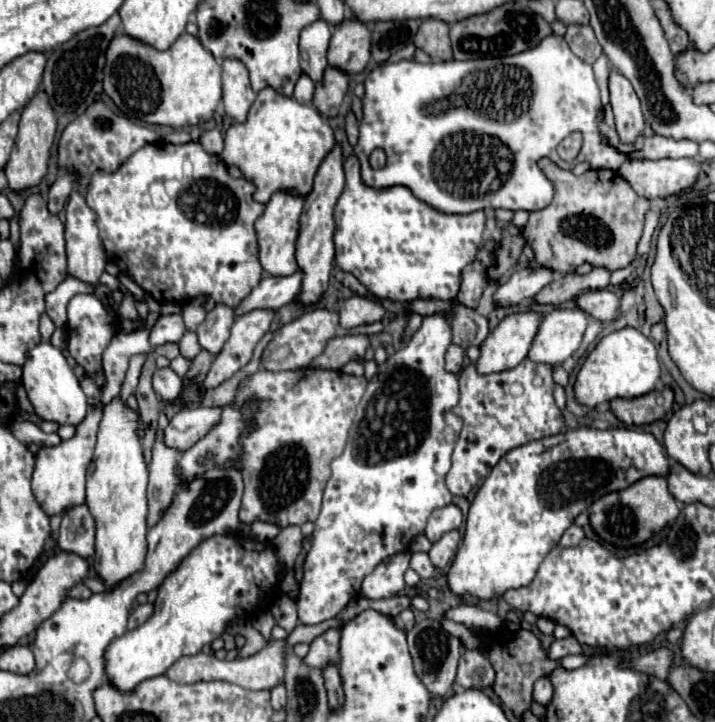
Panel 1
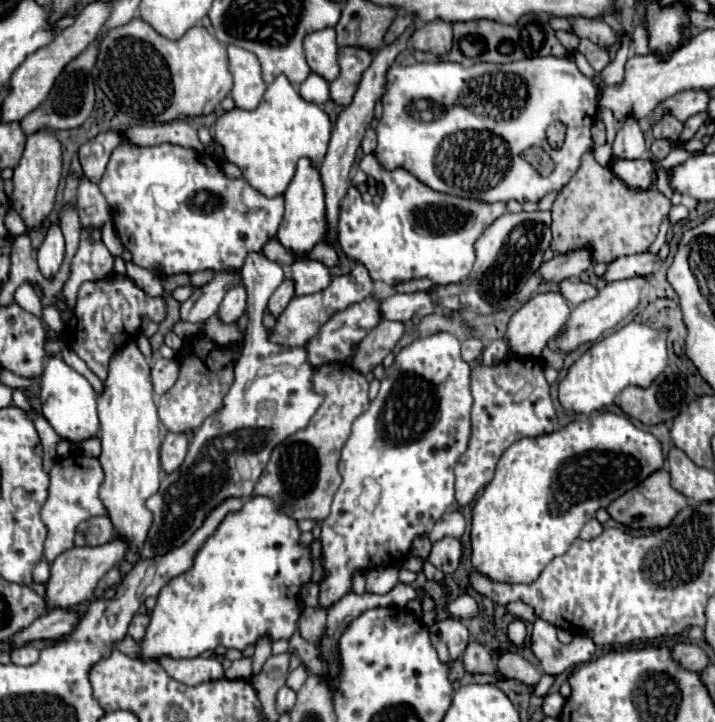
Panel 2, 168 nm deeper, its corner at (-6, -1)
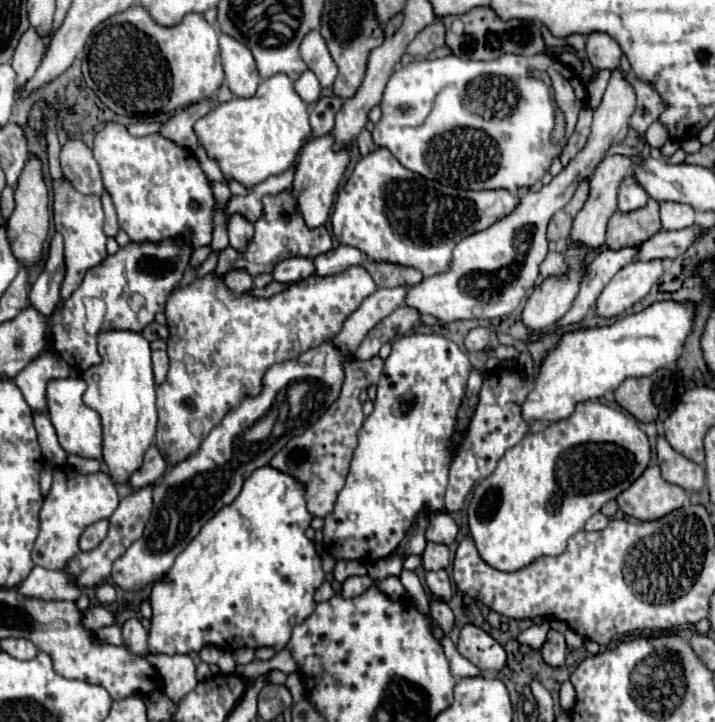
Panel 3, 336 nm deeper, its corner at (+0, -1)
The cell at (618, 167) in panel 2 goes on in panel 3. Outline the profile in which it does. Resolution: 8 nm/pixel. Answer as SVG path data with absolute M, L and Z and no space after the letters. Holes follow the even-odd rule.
M632 176L624 178L618 190L618 210L632 212L642 208L646 202L648 202L648 194L644 192L644 188L640 188L640 184Z

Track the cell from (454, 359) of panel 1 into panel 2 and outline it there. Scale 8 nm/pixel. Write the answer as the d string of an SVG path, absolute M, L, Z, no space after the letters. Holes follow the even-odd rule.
M468 338L468 340L464 340L462 342L462 360L466 360L466 362L474 362L474 360L478 360L480 358L480 354L482 354L482 342L478 340L478 338Z

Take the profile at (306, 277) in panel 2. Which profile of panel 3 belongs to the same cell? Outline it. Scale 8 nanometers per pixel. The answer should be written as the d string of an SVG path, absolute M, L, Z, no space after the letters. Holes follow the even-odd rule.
M340 244L338 248L334 250L328 250L320 256L314 258L314 264L316 264L316 274L320 276L332 276L332 274L338 274L350 266L356 266L364 262L364 254L360 258L360 250L354 248L354 246L344 246Z

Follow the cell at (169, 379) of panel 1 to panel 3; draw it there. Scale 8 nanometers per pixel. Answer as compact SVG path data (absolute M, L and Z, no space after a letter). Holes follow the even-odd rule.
M154 350L152 362L154 362L154 380L156 380L156 384L162 384L166 380L166 374L168 374L168 354L166 354L166 350Z

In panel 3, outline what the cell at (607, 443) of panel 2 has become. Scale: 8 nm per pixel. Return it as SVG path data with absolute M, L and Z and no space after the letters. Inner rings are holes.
M598 400L576 404L572 416L550 424L548 428L524 436L498 462L496 470L484 478L468 504L470 536L484 562L502 570L516 572L538 556L560 556L572 534L584 528L586 520L596 514L608 500L622 494L636 478L642 476L650 462L650 444L636 420Z

